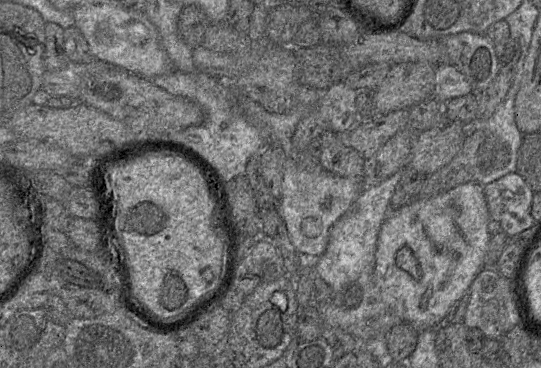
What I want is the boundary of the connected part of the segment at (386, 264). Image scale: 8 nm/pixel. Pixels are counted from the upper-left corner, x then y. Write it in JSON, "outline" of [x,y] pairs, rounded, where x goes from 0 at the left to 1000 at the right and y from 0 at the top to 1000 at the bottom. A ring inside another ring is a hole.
{"outline":[[[865,495],[847,503],[837,514],[791,541],[763,541],[738,568],[726,568],[721,573],[717,587],[708,601],[699,639],[689,764],[702,785],[708,815],[738,859],[743,872],[741,878],[754,878],[771,897],[810,891],[811,878],[826,856],[834,834],[865,793],[880,750],[896,726],[896,704],[908,644],[902,625],[904,601],[906,582],[902,573],[893,503],[885,495]]]}

